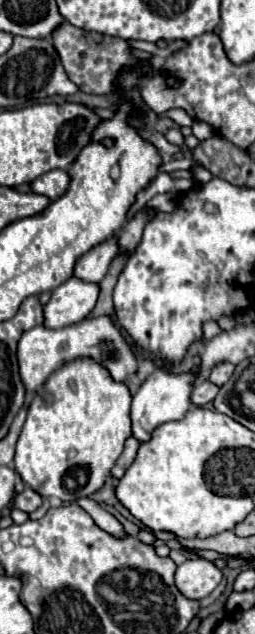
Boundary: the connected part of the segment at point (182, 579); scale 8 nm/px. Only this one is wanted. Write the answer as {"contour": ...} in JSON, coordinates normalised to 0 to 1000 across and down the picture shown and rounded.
{"contour":[[[733,883],[694,896],[686,918],[710,937],[733,943],[788,946],[812,937],[827,937],[875,912],[875,902],[859,893],[843,893],[820,883]]]}

